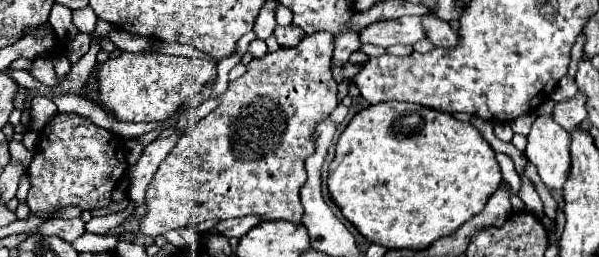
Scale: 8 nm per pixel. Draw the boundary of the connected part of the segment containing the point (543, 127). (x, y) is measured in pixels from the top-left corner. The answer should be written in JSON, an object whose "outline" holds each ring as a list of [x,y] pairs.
{"outline":[[[536,109],[536,119],[528,133],[526,157],[536,165],[538,175],[558,195],[562,195],[564,179],[568,179],[570,155],[568,155],[568,131],[554,123],[550,113]]]}

